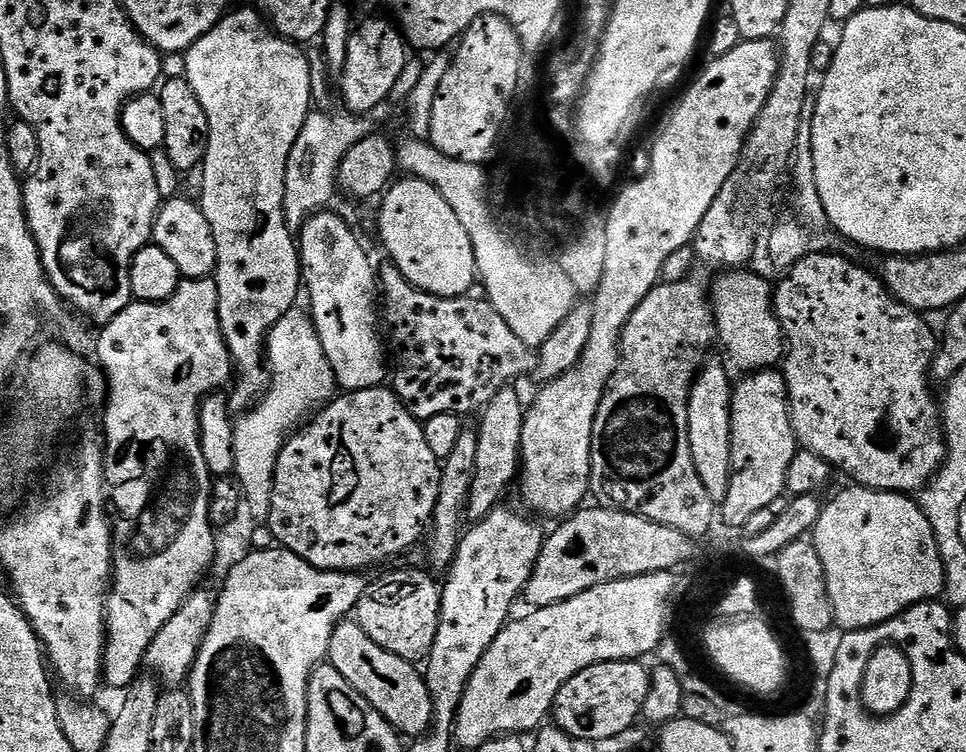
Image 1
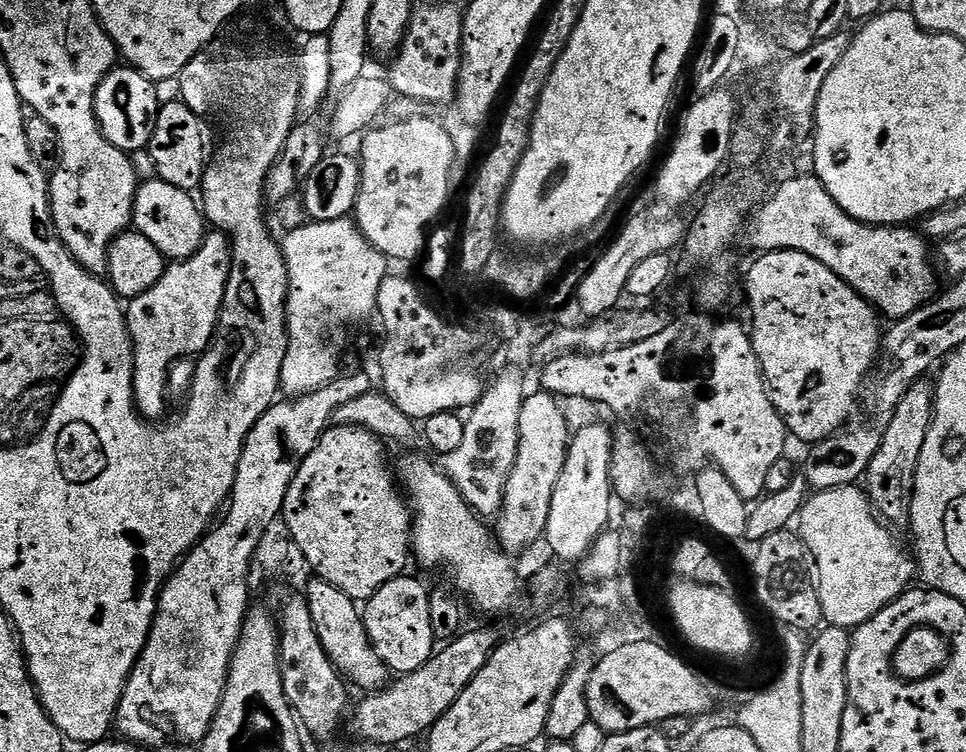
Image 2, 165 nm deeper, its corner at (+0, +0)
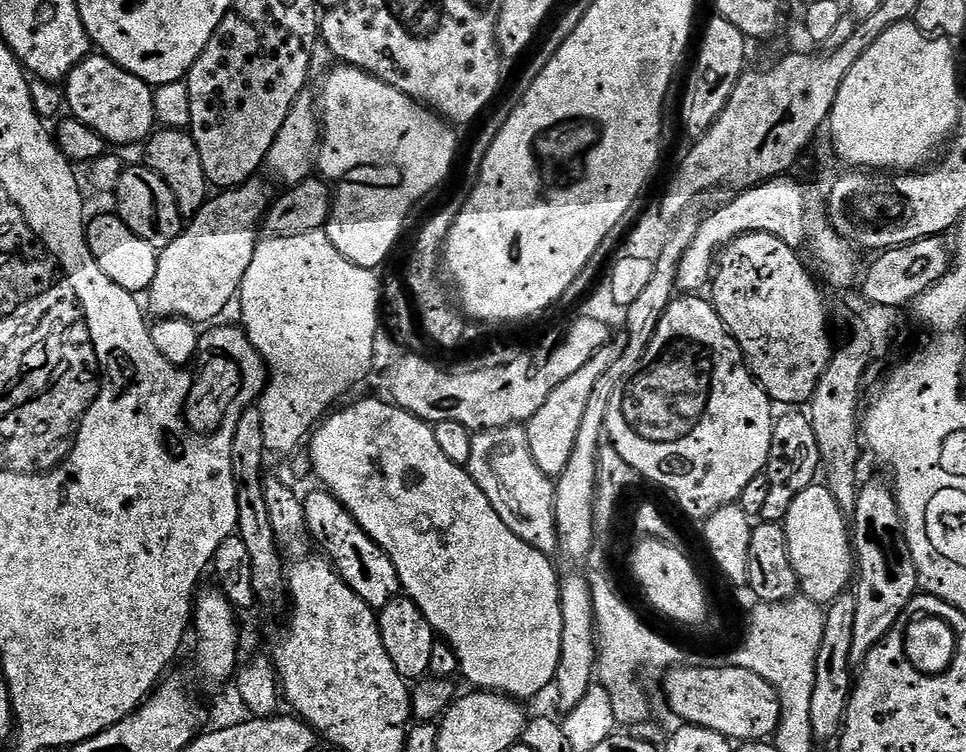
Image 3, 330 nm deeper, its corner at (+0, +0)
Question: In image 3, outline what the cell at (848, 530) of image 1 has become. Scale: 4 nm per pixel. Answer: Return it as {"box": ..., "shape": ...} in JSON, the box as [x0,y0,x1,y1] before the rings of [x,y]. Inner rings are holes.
{"box":[782,482,854,606],"shape":[[[817,482],[802,490],[802,494],[794,498],[782,523],[790,562],[794,566],[794,574],[798,574],[800,592],[815,604],[828,606],[842,593],[849,591],[854,580],[850,524],[828,487]]]}

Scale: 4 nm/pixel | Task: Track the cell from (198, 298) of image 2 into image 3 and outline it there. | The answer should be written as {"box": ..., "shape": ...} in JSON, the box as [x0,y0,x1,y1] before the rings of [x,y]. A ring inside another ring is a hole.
{"box":[146,178,270,326],"shape":[[[253,178],[251,180],[248,181],[248,183],[246,184],[239,184],[239,186],[237,188],[230,188],[227,190],[220,190],[217,191],[215,193],[215,195],[213,195],[211,198],[209,198],[209,200],[206,201],[206,203],[202,206],[202,210],[200,211],[200,213],[197,214],[197,216],[191,217],[191,219],[189,219],[187,221],[186,227],[183,229],[183,231],[181,231],[181,234],[178,238],[174,238],[174,242],[170,242],[170,246],[166,246],[165,248],[159,249],[158,252],[158,274],[154,274],[154,282],[152,283],[151,289],[150,291],[147,293],[146,299],[148,299],[148,304],[147,307],[150,309],[151,312],[151,308],[152,307],[152,312],[154,315],[154,317],[156,318],[167,318],[167,317],[180,317],[184,320],[188,320],[189,323],[191,323],[192,325],[195,326],[202,326],[202,324],[206,323],[207,320],[212,320],[215,318],[215,316],[220,316],[223,314],[224,312],[224,307],[227,306],[228,303],[233,301],[235,301],[237,299],[238,293],[240,291],[240,287],[242,286],[242,278],[246,278],[246,269],[250,267],[250,258],[254,258],[254,250],[256,249],[256,245],[258,243],[258,241],[261,239],[262,233],[260,233],[260,228],[261,228],[261,232],[262,232],[262,221],[265,219],[266,213],[270,207],[270,195],[268,196],[268,192],[266,189],[263,188],[262,185],[259,184],[259,179]]]}

